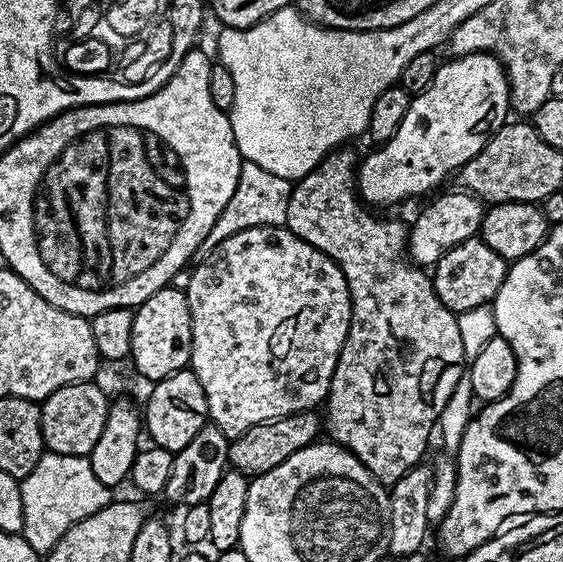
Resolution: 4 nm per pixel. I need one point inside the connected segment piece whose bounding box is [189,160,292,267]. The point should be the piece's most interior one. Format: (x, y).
(261, 198)

